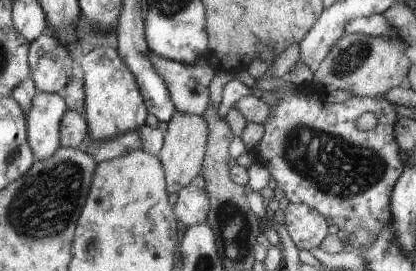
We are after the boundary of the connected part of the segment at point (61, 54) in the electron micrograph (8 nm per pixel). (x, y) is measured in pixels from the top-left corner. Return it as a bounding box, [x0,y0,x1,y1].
[29,34,77,93]

